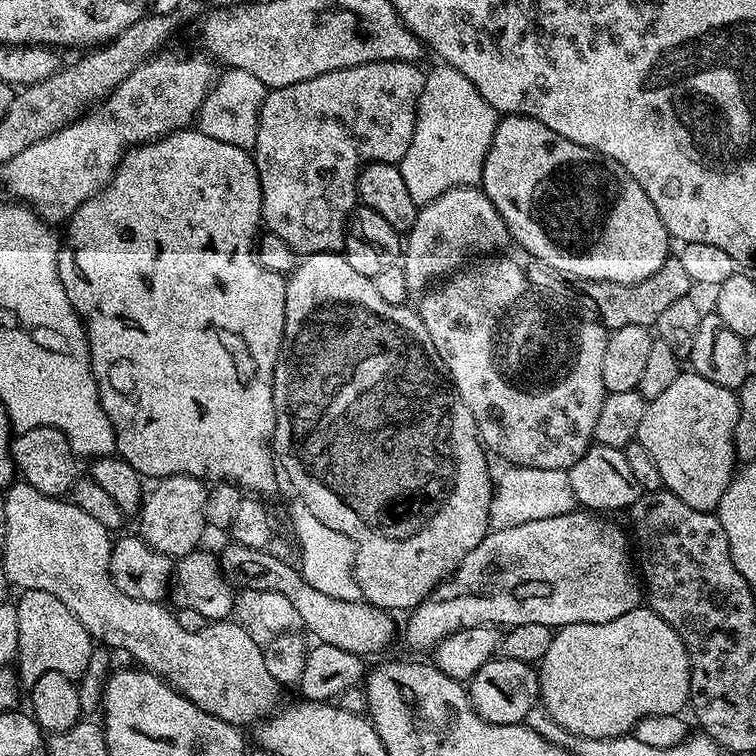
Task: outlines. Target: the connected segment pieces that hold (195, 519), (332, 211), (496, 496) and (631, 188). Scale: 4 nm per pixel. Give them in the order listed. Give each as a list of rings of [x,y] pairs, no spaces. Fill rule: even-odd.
[[[162,476],[147,489],[140,505],[138,535],[150,548],[173,558],[179,558],[197,547],[200,527],[204,528],[209,489],[198,476]]]
[[[387,60],[386,62],[370,62],[362,66],[350,66],[346,70],[334,70],[322,74],[318,78],[310,78],[302,82],[294,82],[294,86],[271,89],[264,97],[264,105],[260,111],[258,122],[258,134],[256,135],[256,147],[254,159],[260,189],[262,190],[262,224],[269,228],[282,243],[288,248],[293,248],[299,254],[309,252],[340,252],[344,246],[344,233],[348,226],[348,217],[352,209],[357,207],[356,179],[360,176],[360,170],[366,164],[394,164],[399,165],[401,158],[410,150],[410,138],[414,138],[414,126],[416,125],[416,111],[424,85],[425,69],[420,69],[416,64],[407,64],[401,60]]]
[[[505,467],[505,472],[498,476],[493,487],[490,510],[488,511],[489,525],[494,529],[509,529],[510,526],[520,526],[525,522],[537,521],[541,518],[552,518],[575,511],[577,507],[574,492],[565,470],[538,470],[537,468]]]
[[[508,114],[497,123],[494,138],[490,142],[490,150],[484,159],[480,184],[483,192],[489,196],[490,202],[497,208],[498,214],[505,220],[511,239],[515,243],[520,243],[534,259],[541,260],[549,269],[553,267],[568,269],[569,274],[576,280],[605,280],[609,286],[638,284],[650,278],[652,274],[658,274],[658,270],[662,270],[662,266],[670,258],[670,252],[668,252],[670,237],[662,222],[662,214],[654,210],[654,202],[646,198],[646,190],[642,190],[642,186],[638,186],[638,182],[634,182],[634,178],[630,178],[630,174],[626,174],[626,170],[622,170],[622,166],[609,156],[598,154],[586,146],[578,146],[578,142],[570,142],[570,138],[562,138],[562,134],[554,134],[550,126],[542,126],[542,122],[529,116]]]

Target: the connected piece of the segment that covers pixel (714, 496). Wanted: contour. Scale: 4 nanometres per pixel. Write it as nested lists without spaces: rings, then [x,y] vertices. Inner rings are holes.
[[[684,370],[664,393],[645,403],[636,441],[646,449],[650,458],[654,458],[654,466],[658,466],[658,474],[662,474],[667,491],[682,498],[686,506],[694,506],[694,510],[712,512],[719,509],[722,494],[726,494],[726,486],[738,468],[734,450],[734,428],[737,422],[738,402],[733,389],[718,386],[694,371]]]

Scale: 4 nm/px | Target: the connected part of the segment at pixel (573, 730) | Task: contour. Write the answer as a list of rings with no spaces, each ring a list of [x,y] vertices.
[[[639,606],[605,624],[572,624],[561,627],[538,665],[539,703],[570,734],[586,738],[614,738],[631,733],[639,720],[650,714],[675,716],[689,703],[690,662],[682,638],[658,614]]]

